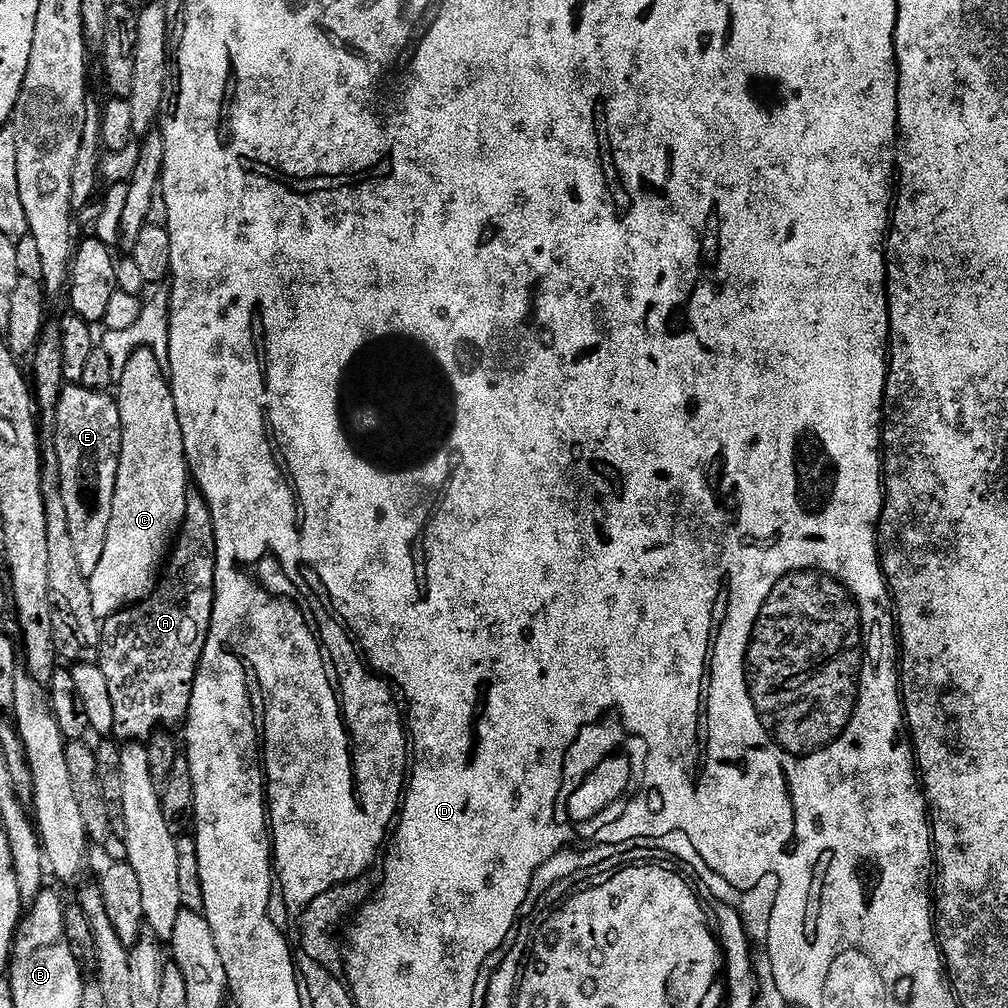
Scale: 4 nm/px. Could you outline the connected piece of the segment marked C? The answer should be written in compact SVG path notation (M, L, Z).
M139 348L118 375L119 386L122 450L112 507L110 564L112 560L115 607L123 610L148 599L156 590L166 553L186 514L190 473L165 365L154 358L150 349Z

